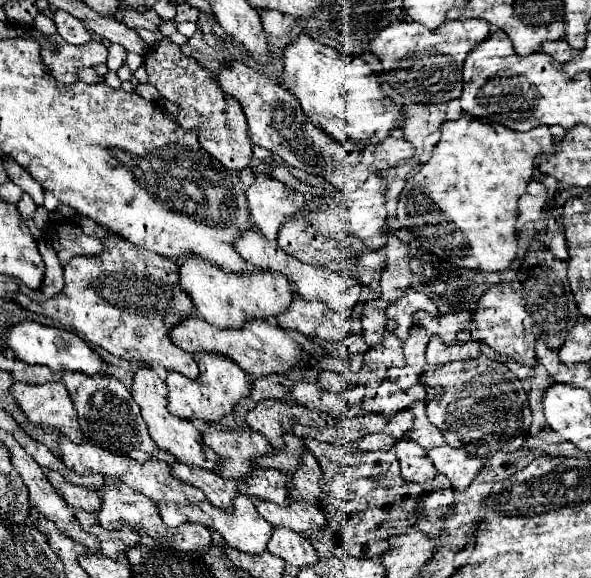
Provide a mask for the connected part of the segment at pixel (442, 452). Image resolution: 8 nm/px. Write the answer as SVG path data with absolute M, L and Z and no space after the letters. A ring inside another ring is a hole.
M442 445L426 450L426 459L436 465L436 471L446 475L452 483L452 489L466 489L484 467L486 459L476 457L464 449L454 449L450 445Z

